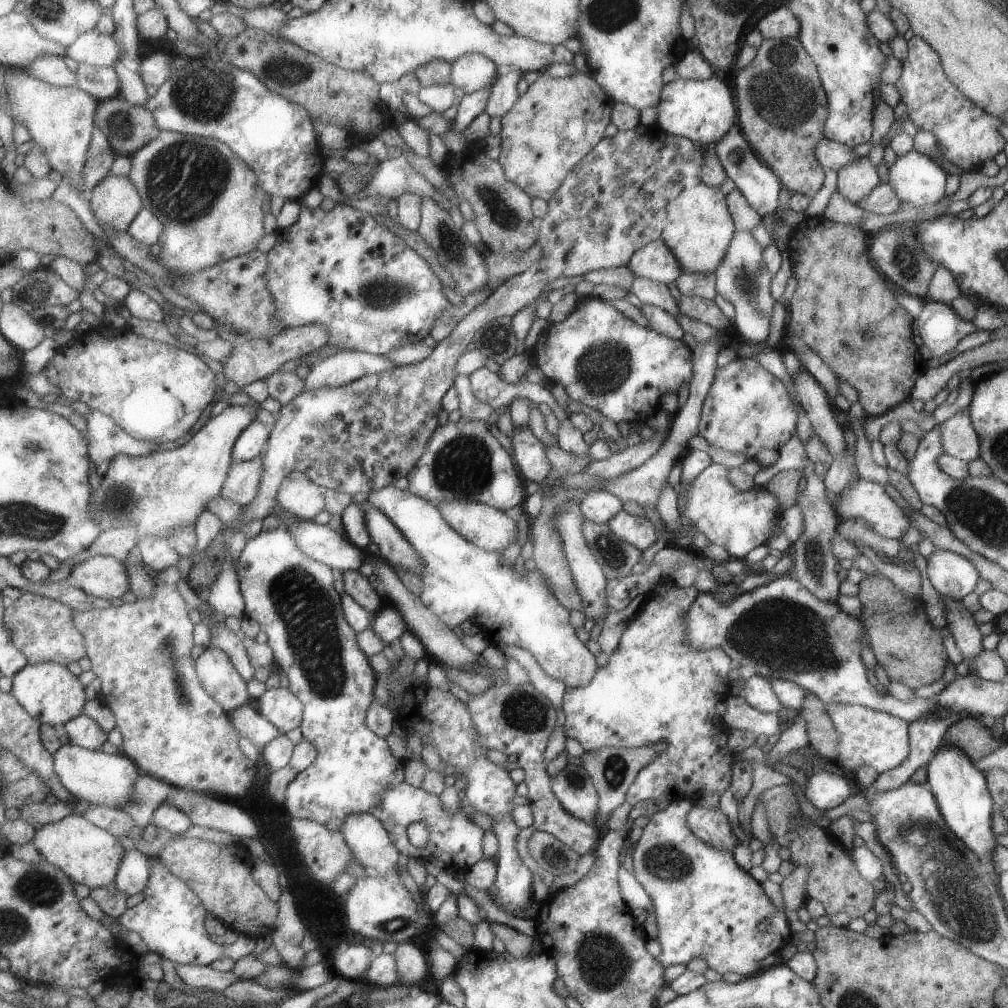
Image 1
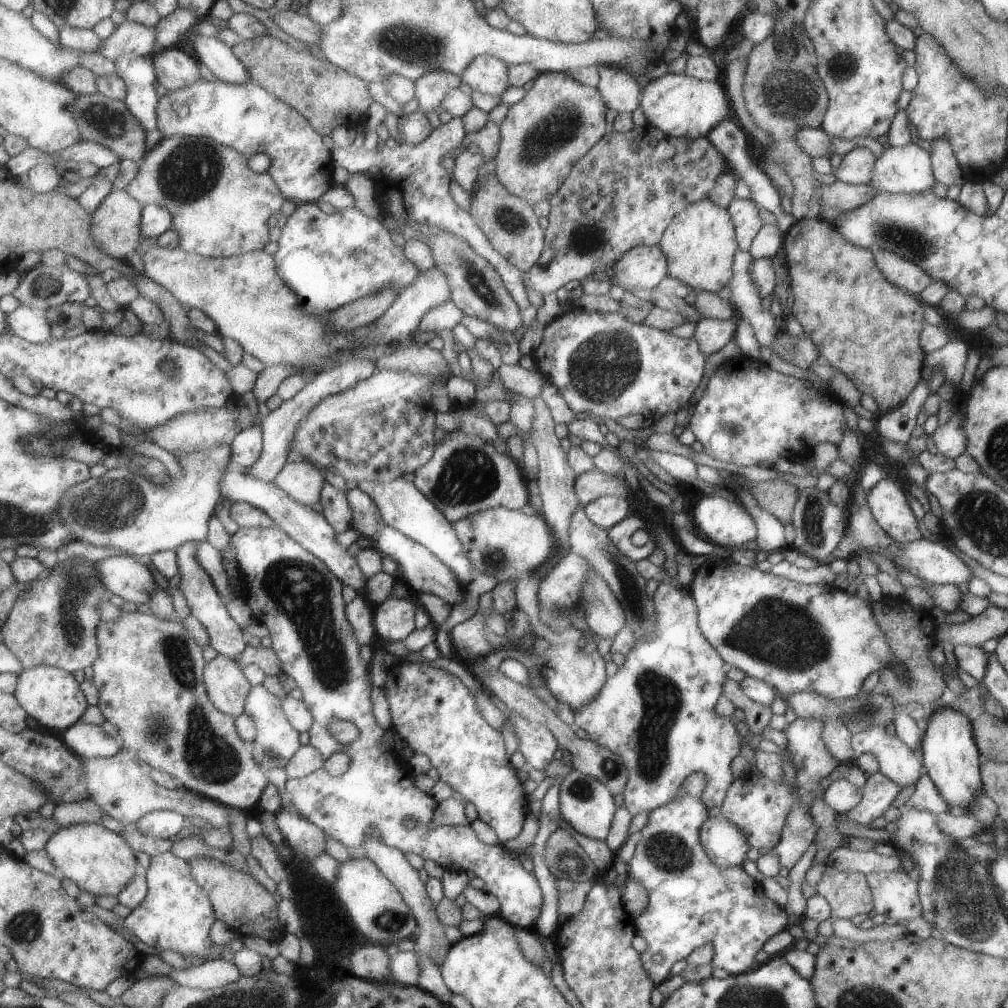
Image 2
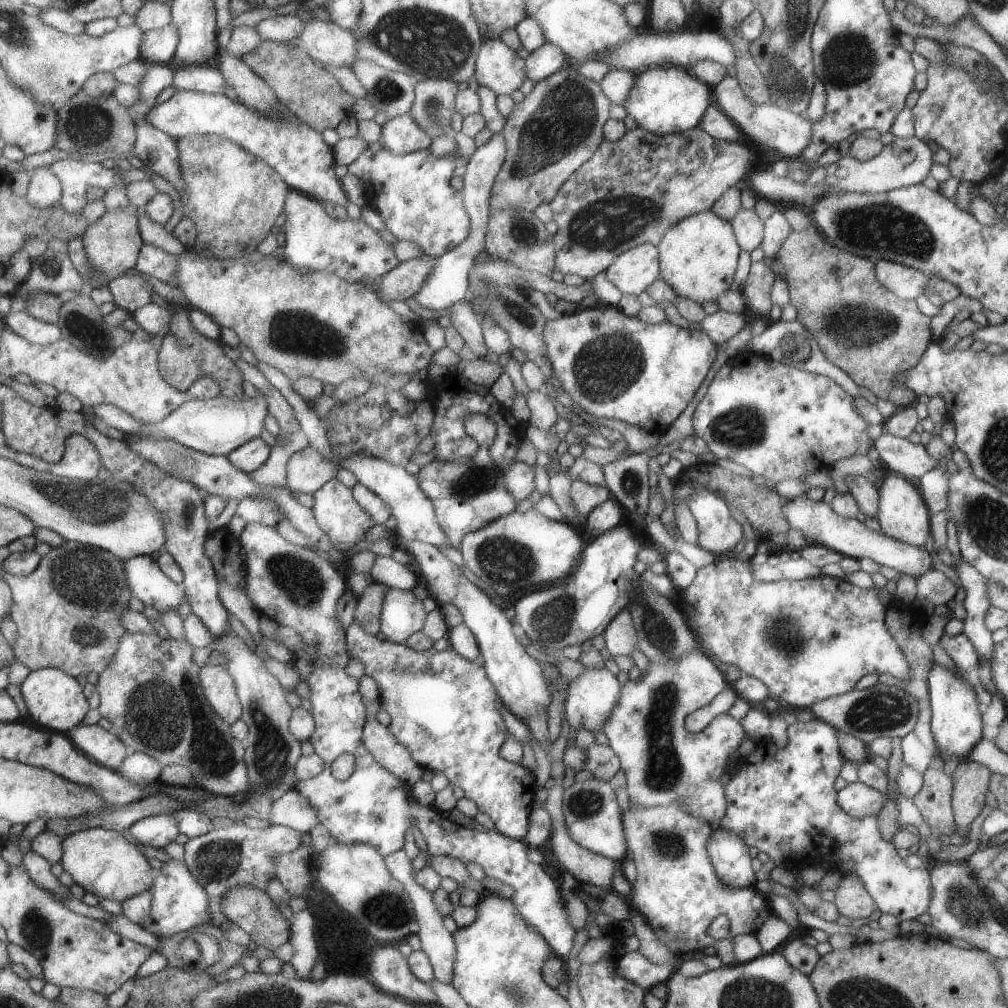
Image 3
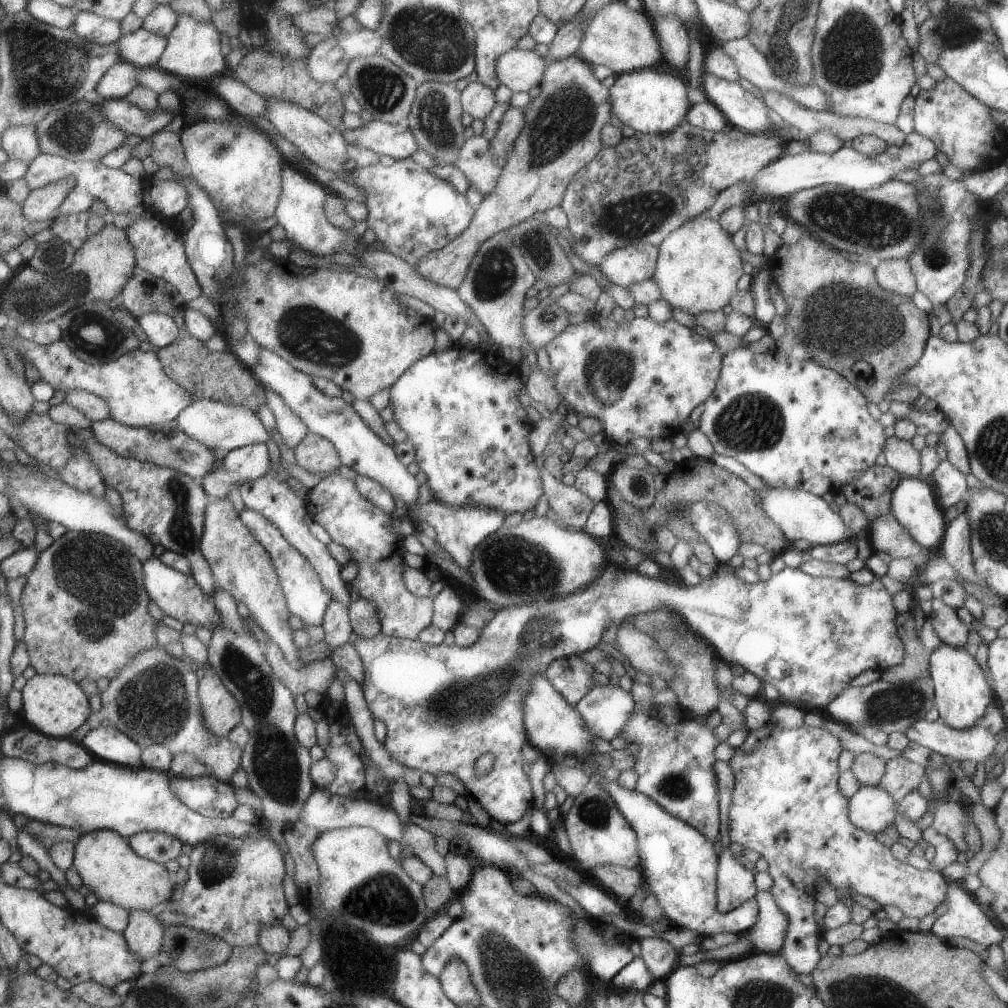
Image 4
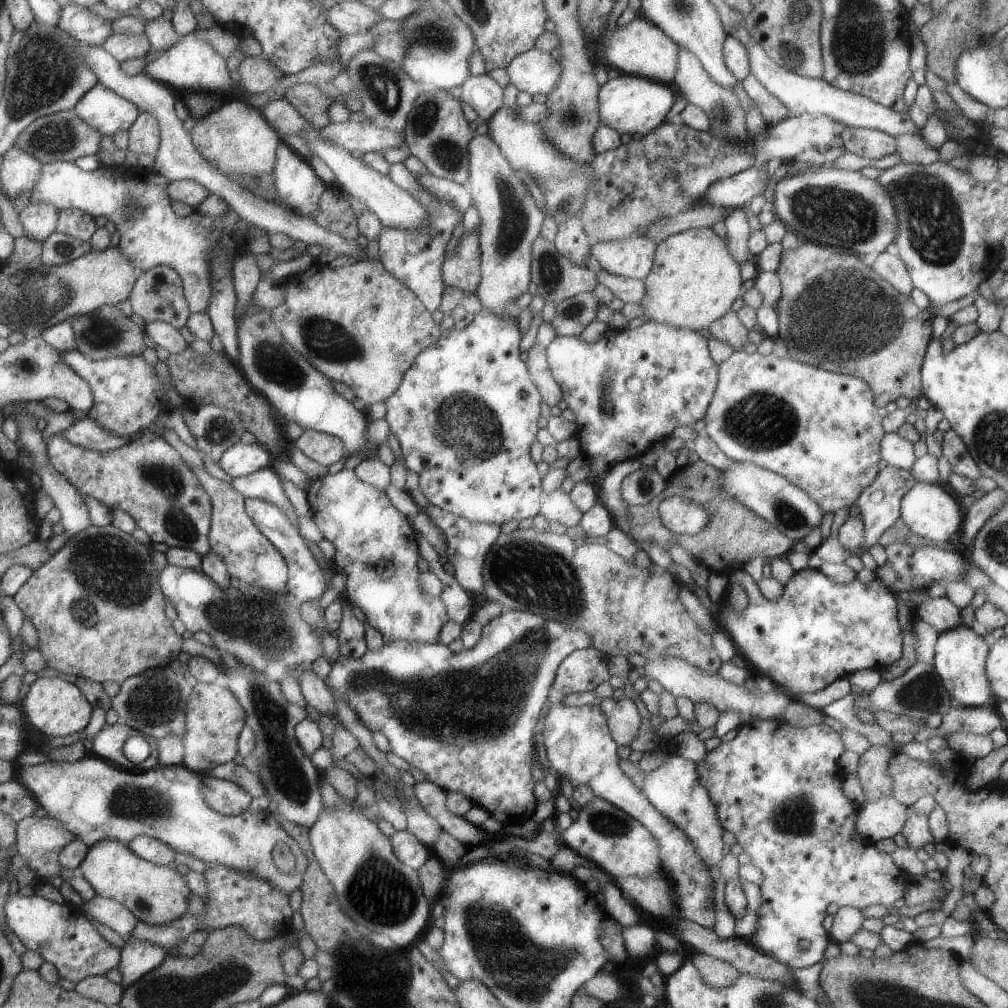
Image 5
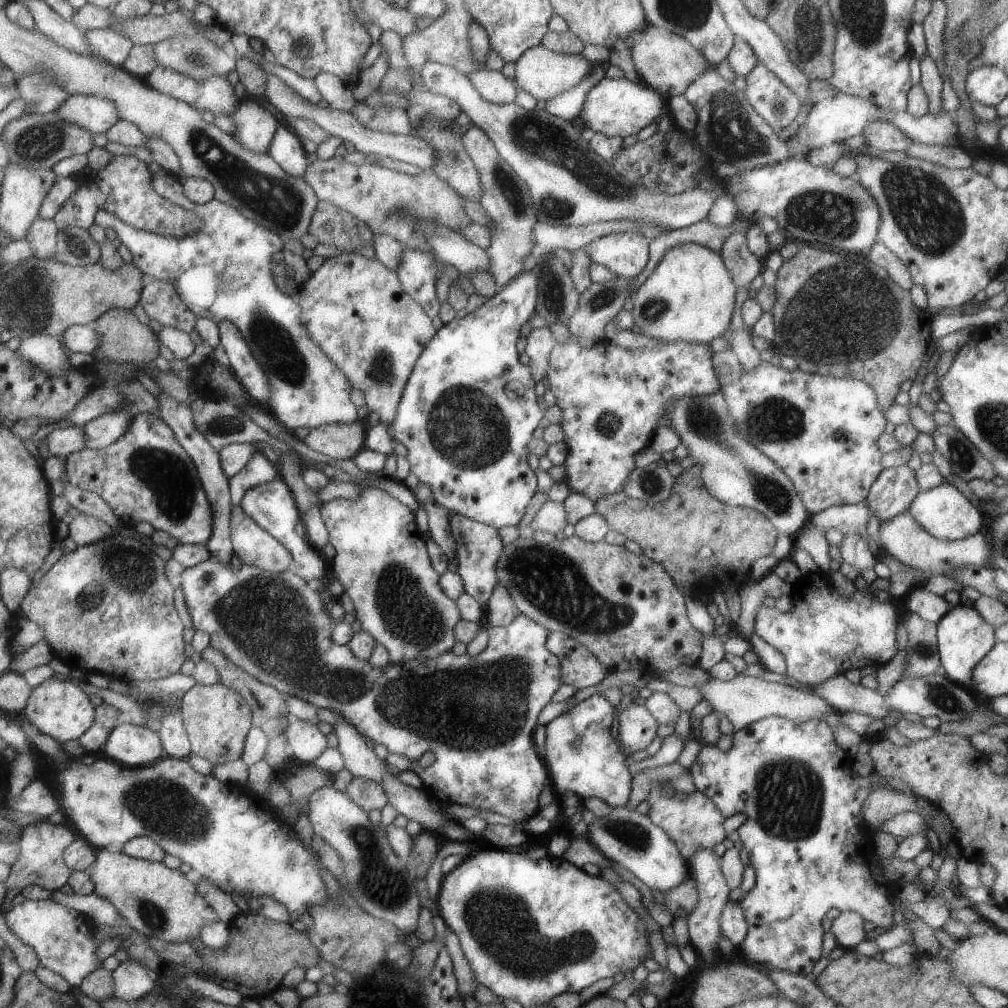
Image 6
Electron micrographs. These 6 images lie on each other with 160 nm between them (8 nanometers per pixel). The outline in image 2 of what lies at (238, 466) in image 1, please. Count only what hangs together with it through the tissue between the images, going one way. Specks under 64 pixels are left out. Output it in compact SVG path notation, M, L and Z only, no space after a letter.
M351 359L348 363L318 373L307 386L292 399L286 400L276 411L271 411L264 418L264 451L261 458L250 468L255 478L264 481L275 481L277 475L285 468L290 459L290 452L301 423L308 418L312 410L328 396L336 395L355 388L361 381L367 380L376 370L376 365L367 359Z

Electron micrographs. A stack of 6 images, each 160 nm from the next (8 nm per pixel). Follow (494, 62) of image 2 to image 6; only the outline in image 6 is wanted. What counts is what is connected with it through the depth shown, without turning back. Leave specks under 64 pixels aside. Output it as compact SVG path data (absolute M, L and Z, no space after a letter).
M539 44L526 48L514 62L514 82L517 88L524 90L543 103L550 98L573 88L585 75L591 72L595 64L590 63L581 53L556 53Z

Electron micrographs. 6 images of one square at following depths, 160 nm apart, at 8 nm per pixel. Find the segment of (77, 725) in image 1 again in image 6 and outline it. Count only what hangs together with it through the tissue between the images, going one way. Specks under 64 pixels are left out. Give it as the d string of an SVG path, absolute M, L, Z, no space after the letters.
M120 724L104 746L103 756L129 768L143 768L167 756L161 735L146 725Z

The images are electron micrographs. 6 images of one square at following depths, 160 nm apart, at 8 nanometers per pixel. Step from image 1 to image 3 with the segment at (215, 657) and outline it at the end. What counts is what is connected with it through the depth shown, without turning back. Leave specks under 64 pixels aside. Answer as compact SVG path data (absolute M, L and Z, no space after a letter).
M206 664L200 668L204 693L217 714L231 726L242 718L243 704L232 674L223 665Z

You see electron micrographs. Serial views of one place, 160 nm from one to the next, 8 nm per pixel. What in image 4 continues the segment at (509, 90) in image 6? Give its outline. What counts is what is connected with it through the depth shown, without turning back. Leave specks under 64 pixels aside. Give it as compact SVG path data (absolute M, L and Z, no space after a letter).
M474 78L460 92L462 112L467 112L473 119L483 120L495 102L493 91Z

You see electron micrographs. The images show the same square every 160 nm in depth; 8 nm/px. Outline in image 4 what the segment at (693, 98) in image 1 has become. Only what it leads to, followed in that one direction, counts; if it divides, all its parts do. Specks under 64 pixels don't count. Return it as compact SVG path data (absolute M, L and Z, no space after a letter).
M663 67L644 68L616 75L613 84L608 87L610 112L635 133L659 134L677 126L691 106L687 101L685 88L685 82L679 76L669 74Z

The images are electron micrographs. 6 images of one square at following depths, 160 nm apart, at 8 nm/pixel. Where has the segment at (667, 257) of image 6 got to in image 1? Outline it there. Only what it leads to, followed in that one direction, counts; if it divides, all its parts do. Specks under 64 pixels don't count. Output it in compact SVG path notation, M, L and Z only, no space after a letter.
M699 182L690 189L682 190L676 197L673 197L667 203L666 213L666 225L662 230L661 239L676 258L682 272L713 273L717 265L723 260L723 255L726 253L728 244L736 231L726 207L724 194L715 187Z

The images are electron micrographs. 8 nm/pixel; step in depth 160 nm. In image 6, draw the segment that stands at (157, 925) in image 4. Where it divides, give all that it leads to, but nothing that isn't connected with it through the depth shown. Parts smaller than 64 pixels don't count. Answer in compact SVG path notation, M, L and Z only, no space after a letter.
M131 958L121 963L113 972L116 998L127 1001L130 1005L149 995L157 985L157 978L150 970Z

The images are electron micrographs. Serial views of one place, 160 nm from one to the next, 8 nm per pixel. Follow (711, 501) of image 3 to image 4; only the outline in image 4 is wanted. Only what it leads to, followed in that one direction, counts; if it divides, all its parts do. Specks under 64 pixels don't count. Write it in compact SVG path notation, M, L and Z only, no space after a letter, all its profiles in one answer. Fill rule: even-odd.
M695 501L684 506L682 518L686 521L686 526L697 532L702 540L708 544L711 554L715 556L719 562L718 566L711 573L711 576L705 578L705 580L701 579L699 584L693 586L677 586L677 584L669 584L669 582L665 582L665 580L646 577L638 571L625 568L615 568L617 578L613 581L614 565L610 563L610 567L606 569L606 572L602 572L602 576L598 581L595 581L591 587L578 592L576 595L568 596L567 598L563 598L563 600L553 600L553 602L535 604L534 606L515 605L501 607L501 609L494 614L493 618L480 629L480 635L471 646L447 646L443 643L438 645L426 645L417 639L388 637L381 632L376 634L373 638L358 636L357 642L355 642L355 648L357 648L357 652L359 652L361 660L363 660L363 670L365 670L365 678L360 685L362 686L362 691L365 693L372 718L381 720L385 725L386 735L382 745L387 751L387 754L389 754L395 762L406 766L407 769L428 772L433 776L443 773L451 774L451 776L454 776L457 780L462 782L466 795L480 804L483 810L488 814L490 820L496 820L502 825L511 824L519 820L525 812L527 804L529 804L529 801L533 798L531 795L531 785L529 785L527 775L523 772L523 758L521 757L522 746L528 743L526 726L523 724L524 712L522 699L528 692L532 677L538 672L541 666L546 667L556 658L574 654L579 655L586 650L594 648L601 638L601 634L608 622L614 620L615 624L619 624L627 617L639 613L643 614L645 611L652 611L661 607L676 612L684 620L685 624L709 646L713 654L715 654L719 660L722 660L730 667L737 665L743 668L743 670L751 672L751 674L754 674L758 679L761 679L763 684L771 684L771 686L774 686L778 691L781 701L791 703L796 707L803 704L803 706L811 706L811 708L824 709L825 705L830 700L833 700L834 697L847 686L848 682L852 678L855 678L860 672L866 670L889 670L891 667L897 666L904 659L904 648L902 647L902 642L898 637L895 626L895 619L898 612L893 606L891 594L881 585L879 578L874 578L869 584L859 585L849 578L834 579L831 577L814 577L804 573L799 568L792 569L791 567L785 567L777 574L771 573L771 576L765 582L760 580L757 583L743 583L735 577L735 571L733 571L730 566L727 566L729 558L737 552L737 548L739 548L741 543L740 538L736 535L732 520L727 514L727 511L722 506L715 503ZM485 752L491 752L491 754L493 754L494 763L488 774L477 777L473 772L473 763L477 760L478 756L485 754Z

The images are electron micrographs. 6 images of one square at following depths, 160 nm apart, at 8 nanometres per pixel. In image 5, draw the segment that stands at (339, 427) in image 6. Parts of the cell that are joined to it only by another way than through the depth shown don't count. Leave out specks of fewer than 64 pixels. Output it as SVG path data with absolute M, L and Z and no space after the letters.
M306 429L301 438L295 441L295 446L308 458L325 466L331 466L348 456L347 447L341 439L331 433L313 429Z

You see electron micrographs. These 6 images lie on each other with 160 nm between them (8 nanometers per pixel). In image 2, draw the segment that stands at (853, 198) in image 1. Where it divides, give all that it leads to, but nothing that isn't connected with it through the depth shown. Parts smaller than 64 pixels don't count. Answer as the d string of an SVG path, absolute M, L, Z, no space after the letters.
M855 147L842 156L834 178L847 184L868 185L875 156L864 147Z

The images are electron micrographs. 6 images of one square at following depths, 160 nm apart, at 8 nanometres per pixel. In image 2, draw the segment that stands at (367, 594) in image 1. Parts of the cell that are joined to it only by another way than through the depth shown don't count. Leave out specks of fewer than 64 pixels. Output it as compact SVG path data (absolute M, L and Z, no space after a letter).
M229 464L228 471L224 472L224 478L220 480L222 496L232 503L245 501L261 510L264 510L285 532L289 533L299 544L315 554L346 584L355 588L361 594L365 592L368 576L361 570L357 559L352 555L350 548L339 539L332 524L321 512L315 512L309 505L301 504L288 492L285 492L275 481L264 481L255 478L249 472L242 472L239 466Z

